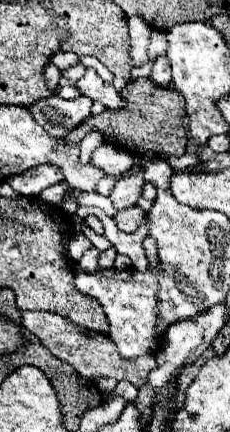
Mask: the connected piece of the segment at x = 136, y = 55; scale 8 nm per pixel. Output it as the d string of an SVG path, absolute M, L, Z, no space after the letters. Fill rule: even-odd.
M134 16L128 18L128 28L130 37L130 57L134 67L142 65L148 61L148 43L150 43L150 33L152 27L142 19L142 17Z

